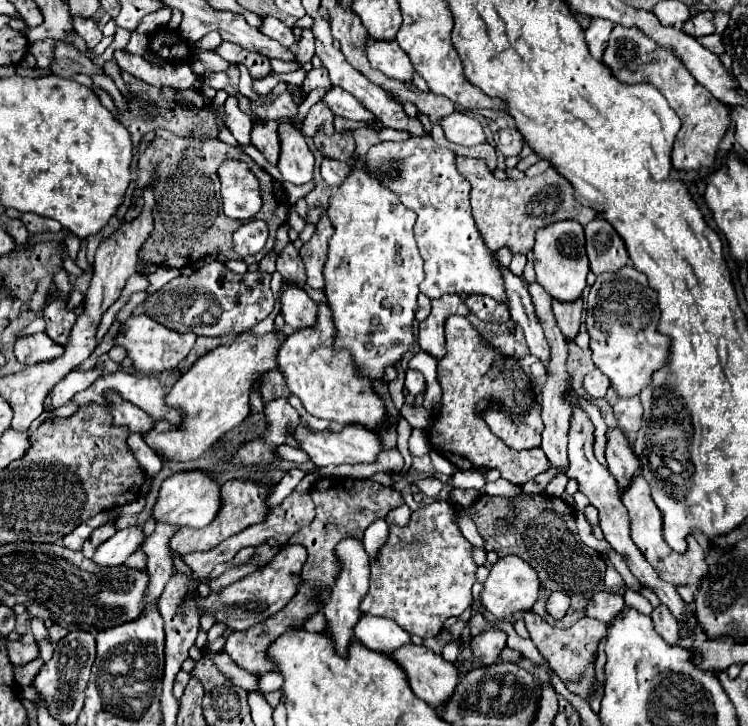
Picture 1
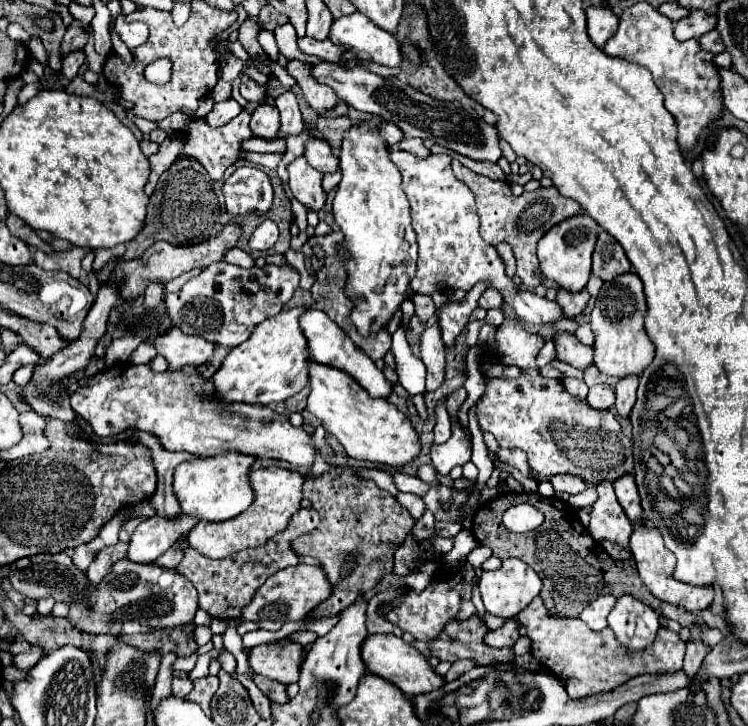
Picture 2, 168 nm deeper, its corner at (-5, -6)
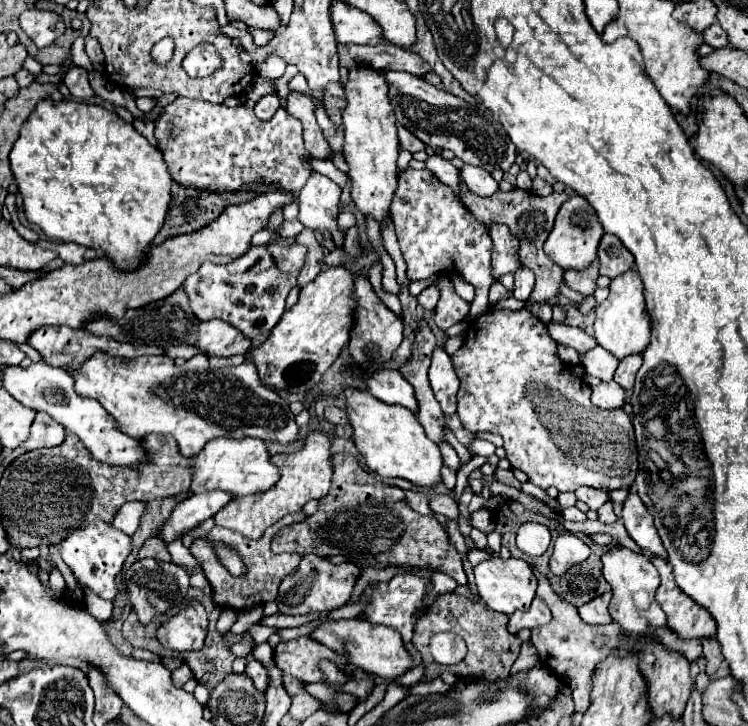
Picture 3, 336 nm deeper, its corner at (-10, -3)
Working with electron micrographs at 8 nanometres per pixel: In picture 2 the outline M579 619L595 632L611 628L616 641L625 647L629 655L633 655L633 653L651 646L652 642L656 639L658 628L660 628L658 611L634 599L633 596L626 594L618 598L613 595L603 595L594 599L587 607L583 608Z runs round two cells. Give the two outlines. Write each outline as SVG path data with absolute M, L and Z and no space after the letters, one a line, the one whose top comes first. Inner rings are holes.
M626 594L617 598L607 622L616 641L629 655L651 646L660 628L658 611Z
M613 595L598 597L591 601L587 607L583 608L579 619L585 622L593 631L602 631L608 628L607 618L613 607L615 607L616 601L617 598Z

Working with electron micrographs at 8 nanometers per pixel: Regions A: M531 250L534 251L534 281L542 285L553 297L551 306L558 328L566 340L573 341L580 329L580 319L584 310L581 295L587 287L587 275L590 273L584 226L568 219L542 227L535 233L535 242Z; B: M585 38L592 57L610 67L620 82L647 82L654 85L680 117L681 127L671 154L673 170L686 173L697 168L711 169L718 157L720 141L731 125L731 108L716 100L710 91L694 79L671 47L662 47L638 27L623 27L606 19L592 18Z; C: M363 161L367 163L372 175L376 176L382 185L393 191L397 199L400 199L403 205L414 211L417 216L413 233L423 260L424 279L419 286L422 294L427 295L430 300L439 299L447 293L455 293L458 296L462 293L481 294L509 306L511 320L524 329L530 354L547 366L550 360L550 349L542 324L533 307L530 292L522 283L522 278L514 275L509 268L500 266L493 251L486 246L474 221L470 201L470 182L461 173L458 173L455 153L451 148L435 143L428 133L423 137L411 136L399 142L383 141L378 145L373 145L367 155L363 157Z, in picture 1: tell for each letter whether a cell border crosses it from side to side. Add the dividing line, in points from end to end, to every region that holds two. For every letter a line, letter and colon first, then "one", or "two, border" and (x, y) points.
A: two, border (580, 298), (568, 301), (553, 299)
B: two, border (615, 25), (610, 31), (601, 59)
C: two, border (499, 265), (504, 285), (508, 305)

